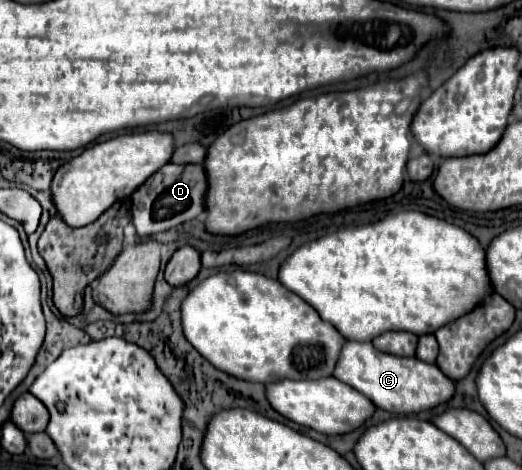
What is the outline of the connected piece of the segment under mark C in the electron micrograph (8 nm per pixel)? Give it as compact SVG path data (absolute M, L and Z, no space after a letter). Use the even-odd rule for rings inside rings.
M350 341L340 349L334 377L366 395L376 407L390 413L418 413L448 401L454 393L452 381L432 363L418 357L398 357L378 351L370 341Z

